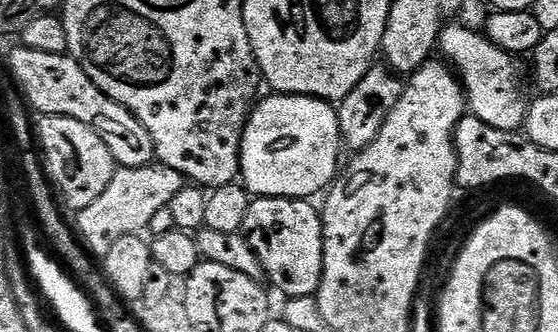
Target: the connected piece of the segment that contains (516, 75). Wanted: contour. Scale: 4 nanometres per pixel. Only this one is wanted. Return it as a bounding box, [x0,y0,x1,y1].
[439,23,530,132]

